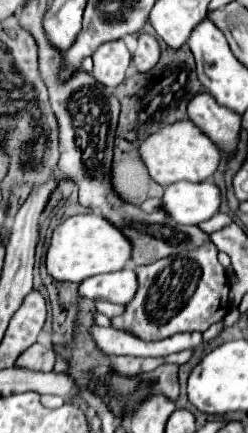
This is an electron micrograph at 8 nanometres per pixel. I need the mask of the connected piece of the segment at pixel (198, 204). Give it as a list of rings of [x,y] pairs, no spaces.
[[[205,180],[199,184],[177,182],[165,186],[163,208],[179,224],[199,224],[217,214],[221,204],[219,188]]]

